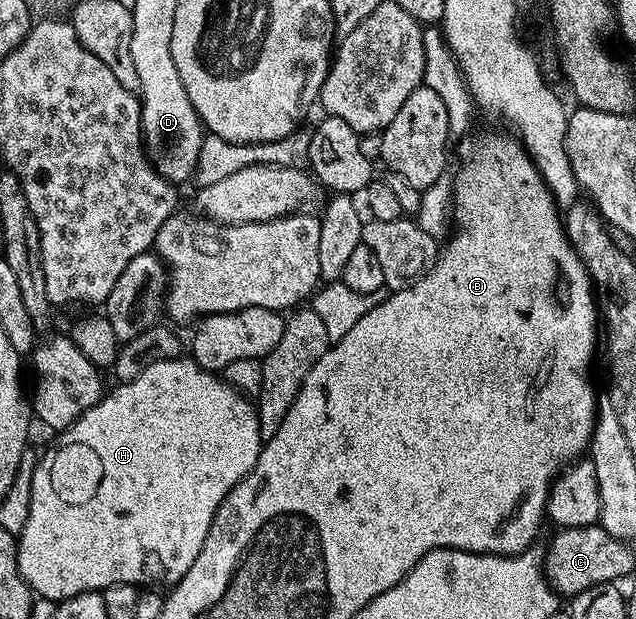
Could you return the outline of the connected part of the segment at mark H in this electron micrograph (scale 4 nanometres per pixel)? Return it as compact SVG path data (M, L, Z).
M177 357L158 361L150 369L142 369L138 377L129 383L120 383L109 390L78 421L74 421L64 431L55 436L56 448L52 456L41 454L36 461L30 485L30 517L20 530L16 545L16 568L26 585L41 599L69 599L87 591L103 592L105 587L115 583L133 585L174 585L194 565L202 545L210 533L216 511L224 504L224 499L254 469L260 456L262 440L260 437L260 417L256 408L239 391L225 383L219 374L202 369L191 357Z

